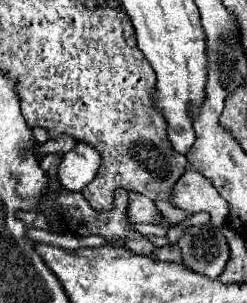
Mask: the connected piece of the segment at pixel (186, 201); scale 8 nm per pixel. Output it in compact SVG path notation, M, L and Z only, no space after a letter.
M190 169L174 185L172 205L190 213L206 211L212 215L212 223L216 223L218 227L224 225L228 219L228 203L220 197L212 181Z

